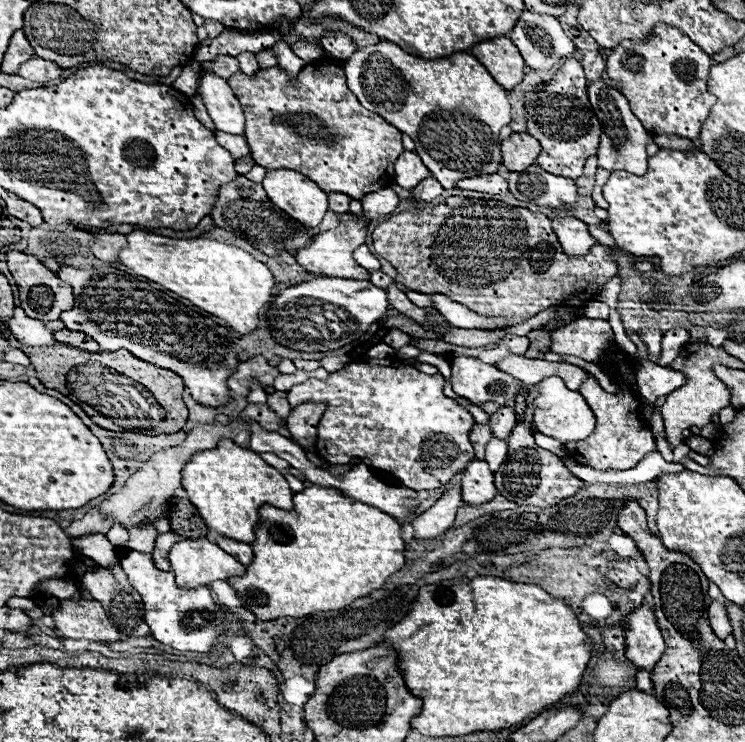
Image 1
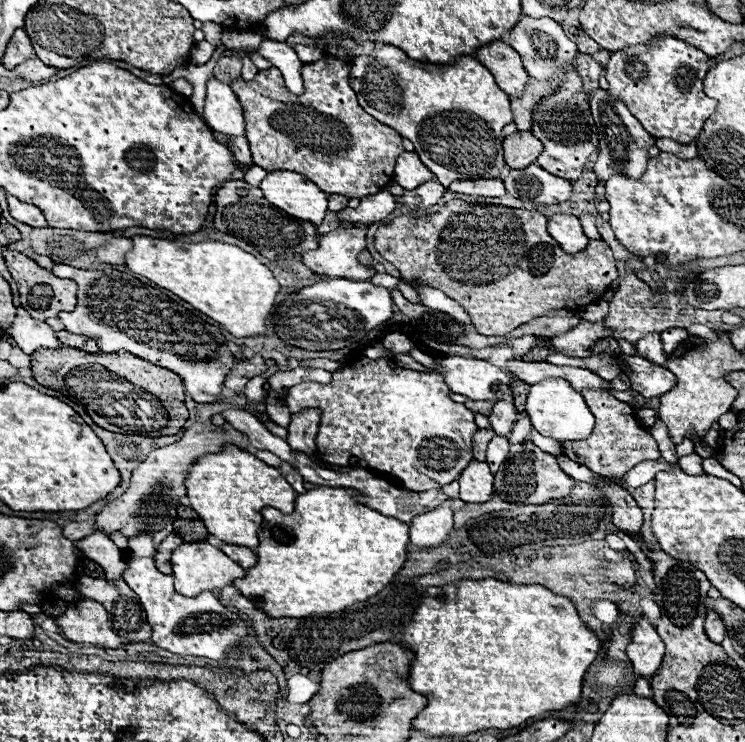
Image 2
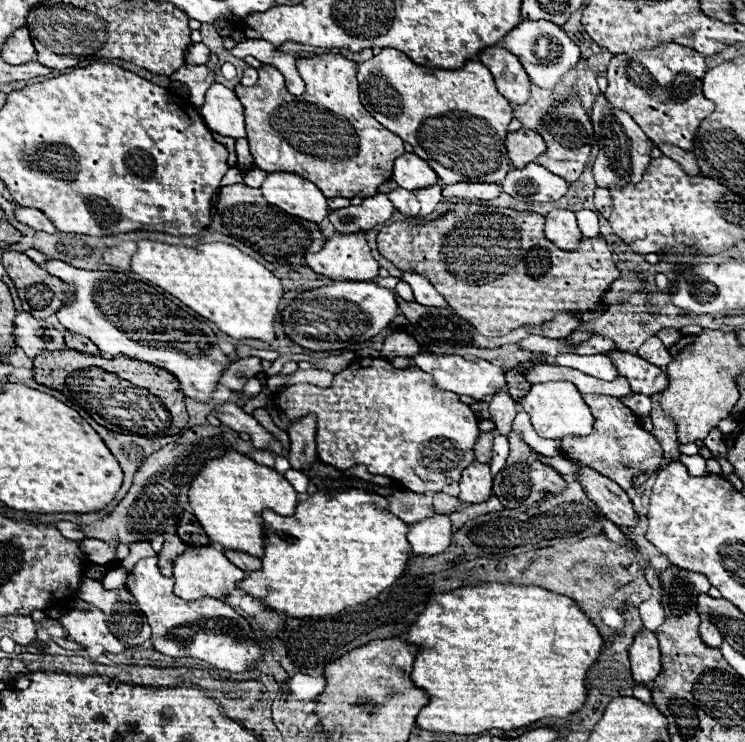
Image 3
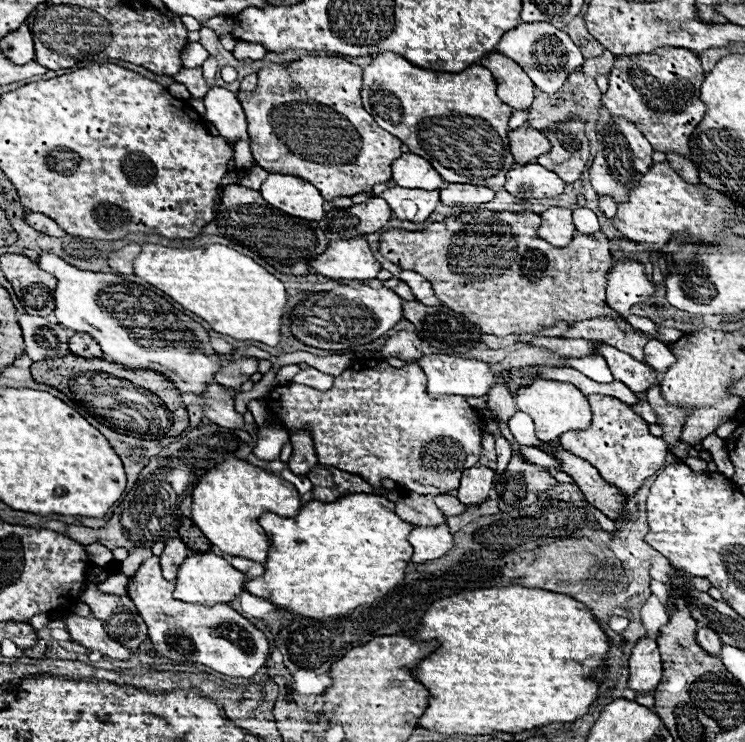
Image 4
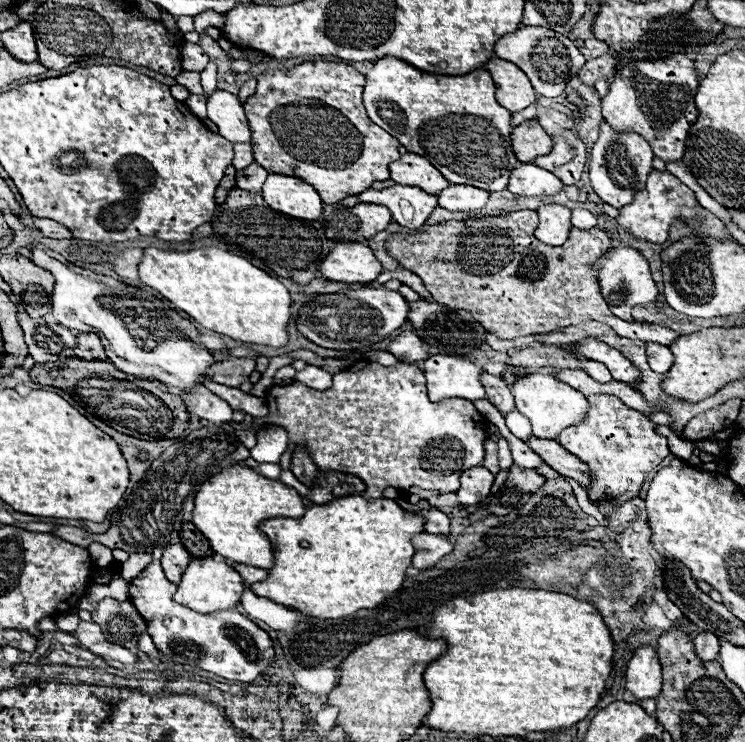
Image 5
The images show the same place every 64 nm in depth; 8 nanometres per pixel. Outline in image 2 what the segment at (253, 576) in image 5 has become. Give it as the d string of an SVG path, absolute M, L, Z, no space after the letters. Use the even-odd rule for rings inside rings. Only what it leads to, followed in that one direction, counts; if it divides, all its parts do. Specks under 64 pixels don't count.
M220 544L220 550L226 552L226 556L230 556L234 562L238 562L242 568L252 568L256 564L256 554L250 548L242 548L236 544Z

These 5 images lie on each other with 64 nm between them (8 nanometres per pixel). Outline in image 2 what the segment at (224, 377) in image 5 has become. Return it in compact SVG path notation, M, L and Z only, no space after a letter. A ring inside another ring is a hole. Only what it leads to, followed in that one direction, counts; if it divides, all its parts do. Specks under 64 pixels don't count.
M254 356L254 358L242 360L242 362L238 362L238 364L230 370L230 374L228 374L226 380L224 380L224 386L230 388L230 390L236 392L236 394L242 394L246 382L248 382L250 378L254 378L254 376L262 376L266 370L268 370L268 366L264 364L264 358L262 358L262 356Z

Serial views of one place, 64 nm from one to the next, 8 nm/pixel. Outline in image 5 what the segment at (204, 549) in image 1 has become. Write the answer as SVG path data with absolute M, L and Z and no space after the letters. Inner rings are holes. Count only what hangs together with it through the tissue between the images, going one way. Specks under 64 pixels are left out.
M212 556L206 558L192 558L182 574L182 580L178 582L178 590L174 594L174 600L180 604L186 604L194 608L196 612L216 612L216 610L228 610L234 608L240 602L240 596L244 592L242 576L230 568L226 562L218 562Z

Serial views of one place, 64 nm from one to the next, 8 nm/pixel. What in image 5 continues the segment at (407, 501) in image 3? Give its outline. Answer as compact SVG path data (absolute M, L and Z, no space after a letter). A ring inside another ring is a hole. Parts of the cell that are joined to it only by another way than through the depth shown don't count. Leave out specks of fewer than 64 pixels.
M430 508L430 510L418 510L418 512L410 512L414 516L422 516L424 518L424 530L426 532L434 532L434 534L448 534L450 528L450 518L440 512L438 508Z

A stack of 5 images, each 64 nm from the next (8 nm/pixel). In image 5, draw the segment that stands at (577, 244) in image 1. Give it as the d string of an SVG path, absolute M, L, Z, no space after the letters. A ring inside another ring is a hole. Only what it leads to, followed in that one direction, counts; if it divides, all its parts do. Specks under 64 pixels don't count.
M550 204L550 206L538 208L536 212L540 216L540 224L536 228L536 238L550 246L562 246L572 228L572 224L570 224L572 210L558 206L558 204Z

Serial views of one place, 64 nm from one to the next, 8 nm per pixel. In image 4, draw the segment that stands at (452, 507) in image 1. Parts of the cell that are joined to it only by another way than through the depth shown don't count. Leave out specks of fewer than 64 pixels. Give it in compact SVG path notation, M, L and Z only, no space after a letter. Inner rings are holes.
M448 524L440 526L416 526L410 536L410 544L414 546L412 562L422 564L428 560L436 560L452 550L452 534L448 532Z

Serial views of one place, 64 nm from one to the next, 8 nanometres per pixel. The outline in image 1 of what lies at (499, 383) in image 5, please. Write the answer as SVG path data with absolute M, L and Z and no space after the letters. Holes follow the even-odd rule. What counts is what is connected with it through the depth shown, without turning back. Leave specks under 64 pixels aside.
M500 408L496 414L490 416L490 430L492 430L492 436L498 438L498 440L506 440L516 424L516 414L512 408Z

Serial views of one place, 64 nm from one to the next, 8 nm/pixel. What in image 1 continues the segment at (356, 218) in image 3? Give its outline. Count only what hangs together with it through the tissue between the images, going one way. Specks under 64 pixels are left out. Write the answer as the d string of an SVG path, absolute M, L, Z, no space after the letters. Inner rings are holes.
M382 188L378 192L372 192L368 196L362 198L362 208L364 208L364 218L372 220L372 218L380 218L386 214L392 214L394 208L398 206L400 198L394 192L394 188Z

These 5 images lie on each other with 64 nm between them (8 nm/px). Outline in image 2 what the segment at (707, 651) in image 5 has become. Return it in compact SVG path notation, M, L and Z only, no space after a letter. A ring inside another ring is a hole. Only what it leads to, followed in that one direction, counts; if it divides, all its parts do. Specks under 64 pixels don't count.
M708 610L708 616L706 616L706 624L704 624L704 628L706 628L706 634L710 636L710 640L714 640L714 642L718 642L718 644L720 644L722 638L726 636L726 626L724 626L720 614L714 612L714 610Z

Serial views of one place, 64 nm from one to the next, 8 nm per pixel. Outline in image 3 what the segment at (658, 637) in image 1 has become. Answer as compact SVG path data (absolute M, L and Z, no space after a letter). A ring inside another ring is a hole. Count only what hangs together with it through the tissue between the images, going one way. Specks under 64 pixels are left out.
M642 628L636 634L632 646L628 648L628 654L630 654L630 666L636 684L650 686L654 678L660 674L660 664L662 664L656 634Z

